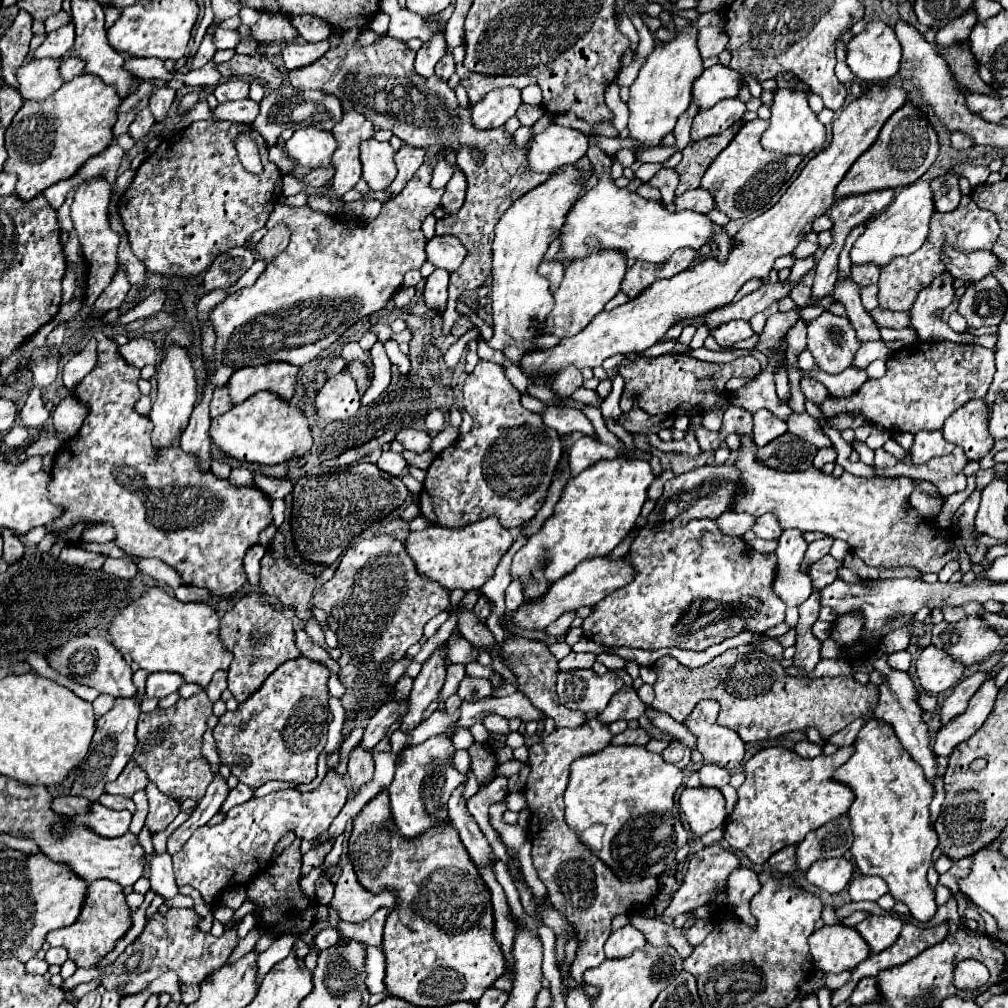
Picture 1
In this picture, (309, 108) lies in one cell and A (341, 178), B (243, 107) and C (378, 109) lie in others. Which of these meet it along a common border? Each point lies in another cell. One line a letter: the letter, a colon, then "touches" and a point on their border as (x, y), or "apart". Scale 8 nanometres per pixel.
A: touches (337, 122)
B: touches (256, 115)
C: touches (323, 91)

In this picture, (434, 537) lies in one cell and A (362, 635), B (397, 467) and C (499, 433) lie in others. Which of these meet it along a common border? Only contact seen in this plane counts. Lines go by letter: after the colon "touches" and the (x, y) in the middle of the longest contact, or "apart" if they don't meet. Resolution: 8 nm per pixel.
A: touches (420, 573)
B: apart
C: touches (474, 521)

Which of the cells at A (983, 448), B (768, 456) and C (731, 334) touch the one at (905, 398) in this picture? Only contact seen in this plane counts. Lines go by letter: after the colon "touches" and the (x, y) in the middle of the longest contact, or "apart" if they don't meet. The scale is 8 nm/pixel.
A: touches (958, 408)
B: apart
C: apart

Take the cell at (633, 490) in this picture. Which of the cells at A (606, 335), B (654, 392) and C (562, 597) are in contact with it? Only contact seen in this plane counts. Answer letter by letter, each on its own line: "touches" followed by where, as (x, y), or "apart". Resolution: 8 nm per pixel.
A: apart
B: apart
C: touches (577, 566)

